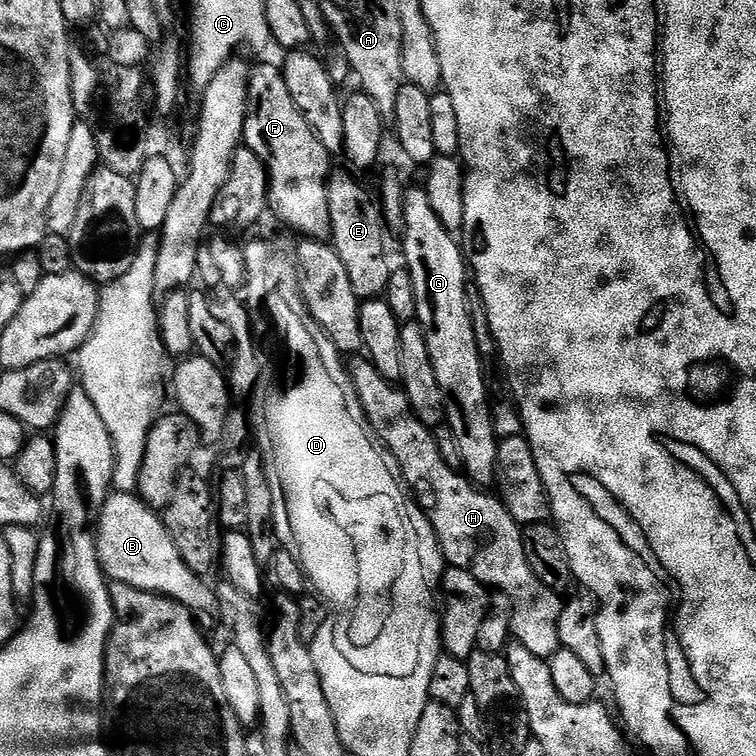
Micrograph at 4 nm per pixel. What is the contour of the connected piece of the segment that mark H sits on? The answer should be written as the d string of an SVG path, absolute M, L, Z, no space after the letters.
M367 359L353 360L356 361L350 364L350 388L360 403L359 411L364 412L367 427L400 467L409 491L433 527L445 565L474 574L474 578L489 590L497 588L505 592L512 603L511 639L526 646L530 654L548 660L561 649L558 618L562 600L534 574L534 570L530 570L522 526L510 518L510 510L506 510L499 495L492 493L491 496L488 490L473 484L463 471L455 472L448 465L449 457L441 441L437 437L436 441L432 437L435 436L433 429L426 427L418 414L414 414L403 387L382 378Z

